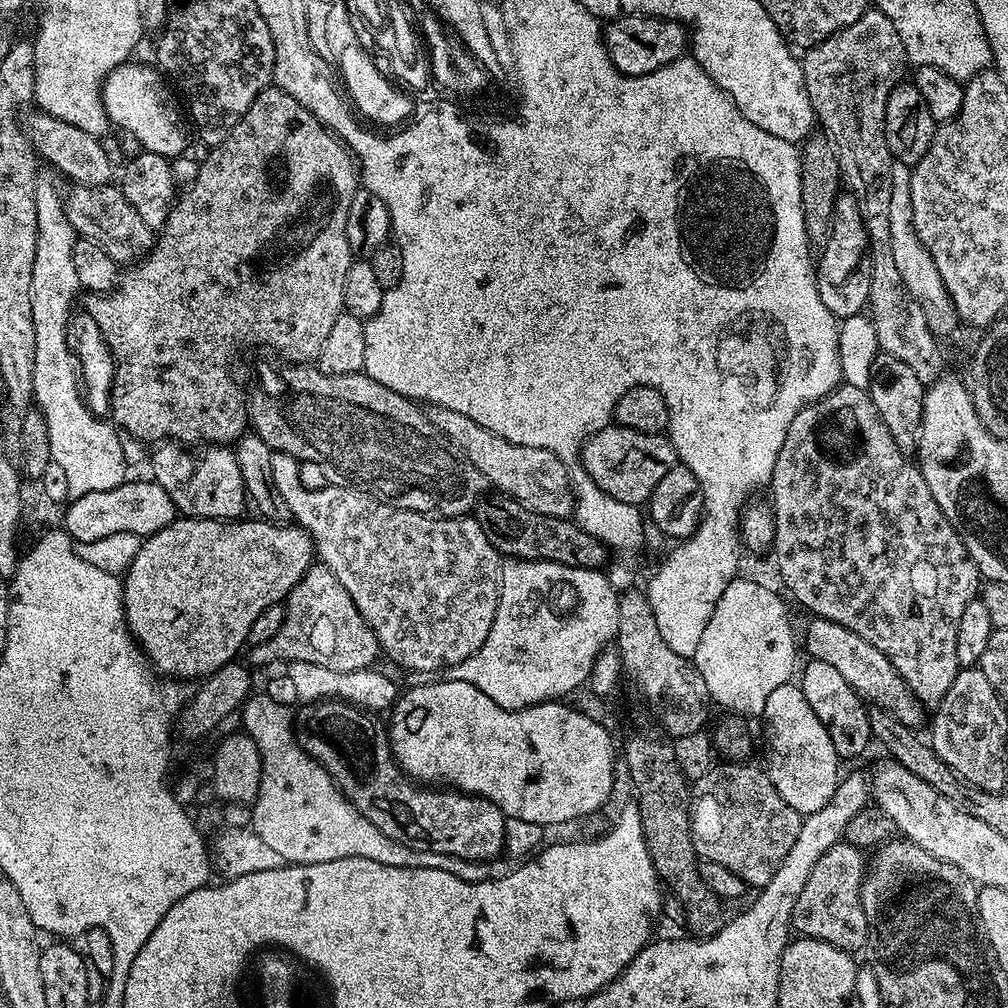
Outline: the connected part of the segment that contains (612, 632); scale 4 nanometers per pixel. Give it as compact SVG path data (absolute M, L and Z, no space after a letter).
M549 560L500 561L498 610L486 642L470 658L449 669L449 677L478 687L504 709L516 711L557 701L585 683L599 654L616 638L620 594L600 570L562 566Z

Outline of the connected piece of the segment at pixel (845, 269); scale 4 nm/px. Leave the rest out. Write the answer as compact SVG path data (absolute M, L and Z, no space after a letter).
M840 194L834 206L828 241L819 253L821 256L818 256L815 261L814 271L818 294L822 298L822 302L825 303L826 310L830 310L830 314L841 321L850 318L852 315L863 313L867 309L867 287L844 288L848 284L848 279L855 274L860 260L862 264L865 259L867 247L868 235L866 234L866 226L862 222L862 214L858 210L858 202L850 194Z

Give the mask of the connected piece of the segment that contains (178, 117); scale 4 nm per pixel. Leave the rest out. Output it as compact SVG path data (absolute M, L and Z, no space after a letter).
M129 62L118 65L105 78L104 87L100 89L104 109L109 121L115 127L117 124L122 131L129 132L143 151L175 158L187 149L184 147L188 144L190 128L177 93L170 87L159 67L149 64Z

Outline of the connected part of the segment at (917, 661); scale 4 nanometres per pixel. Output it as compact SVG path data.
M844 382L821 400L814 400L810 406L800 411L794 422L790 422L790 430L786 430L786 442L782 442L782 450L778 450L778 462L774 462L774 474L770 485L770 507L774 521L772 548L774 553L776 552L776 568L780 571L781 582L792 591L793 598L802 607L809 608L813 617L838 622L838 626L854 630L858 638L866 638L866 642L870 642L874 650L882 650L882 654L890 658L894 670L898 670L909 692L921 705L936 706L948 693L956 673L961 669L958 662L958 621L962 618L962 610L966 610L970 601L977 599L982 587L982 577L966 546L963 545L962 538L955 532L946 514L942 514L938 502L934 502L934 494L930 494L930 486L926 486L919 467L903 455L905 453L883 424L867 391L856 389Z

